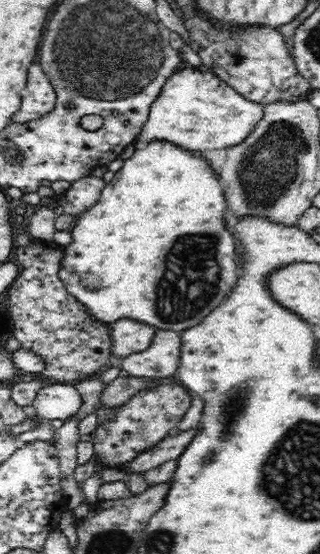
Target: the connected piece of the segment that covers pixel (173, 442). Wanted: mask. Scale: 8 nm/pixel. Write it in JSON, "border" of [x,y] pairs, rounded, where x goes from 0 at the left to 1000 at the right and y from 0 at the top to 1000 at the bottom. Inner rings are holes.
{"border":[[[616,773],[534,785],[469,812],[400,832],[388,845],[400,852],[441,856],[522,832],[553,830],[553,825],[578,814],[578,807],[597,800],[603,785],[616,785]]]}

